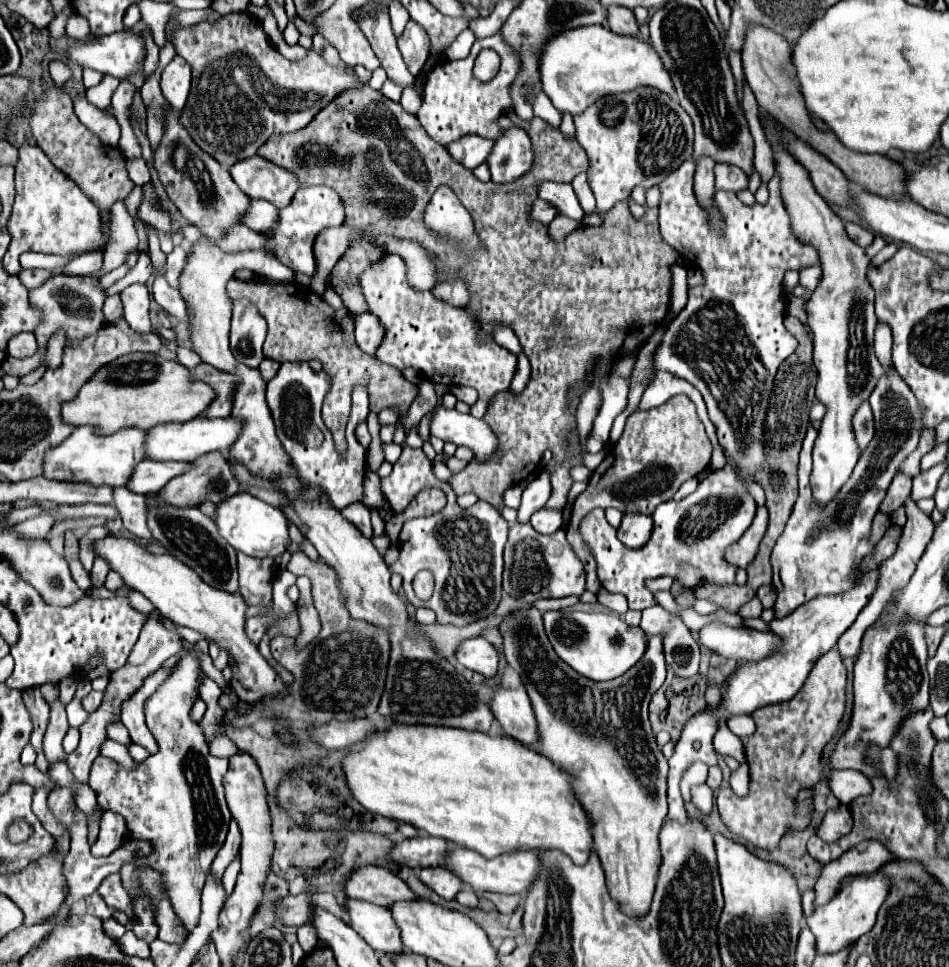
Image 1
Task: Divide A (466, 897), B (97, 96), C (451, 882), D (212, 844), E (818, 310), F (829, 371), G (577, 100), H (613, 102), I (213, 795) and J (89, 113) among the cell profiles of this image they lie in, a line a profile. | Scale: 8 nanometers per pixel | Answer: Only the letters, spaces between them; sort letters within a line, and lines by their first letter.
A
B
C
D I
E F
G
H
J

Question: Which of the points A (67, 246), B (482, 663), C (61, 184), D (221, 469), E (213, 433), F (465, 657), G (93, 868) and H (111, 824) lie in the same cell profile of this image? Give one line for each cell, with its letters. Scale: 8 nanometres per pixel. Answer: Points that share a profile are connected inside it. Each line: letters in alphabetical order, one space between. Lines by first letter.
A C
B F
D
E
G
H

